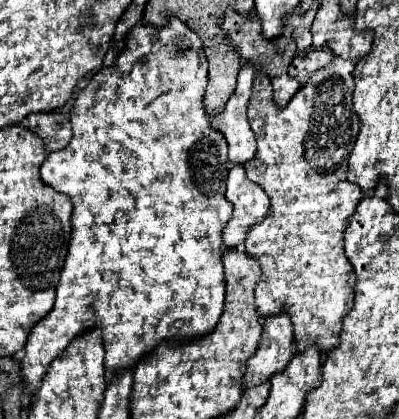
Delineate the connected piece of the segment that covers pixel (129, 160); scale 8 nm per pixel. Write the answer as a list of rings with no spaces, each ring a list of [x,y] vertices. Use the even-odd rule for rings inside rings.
[[[172,16],[168,18],[168,24],[162,28],[144,26],[138,24],[130,34],[126,36],[126,50],[118,54],[112,68],[104,68],[98,74],[92,76],[90,84],[78,92],[76,104],[70,112],[70,124],[74,130],[74,136],[70,144],[60,150],[58,154],[48,154],[40,168],[40,178],[44,184],[52,186],[58,192],[64,192],[70,196],[74,204],[72,212],[72,242],[68,246],[68,256],[60,274],[58,290],[56,290],[56,304],[50,310],[46,318],[42,318],[32,332],[28,334],[26,346],[24,346],[24,358],[20,362],[22,368],[22,380],[28,386],[28,394],[34,402],[34,394],[40,388],[40,382],[50,366],[50,362],[64,352],[64,348],[80,334],[92,328],[102,330],[102,340],[106,348],[104,366],[106,372],[118,374],[124,370],[132,370],[144,356],[148,356],[156,346],[164,342],[188,342],[194,338],[202,338],[204,334],[210,334],[216,324],[220,322],[220,316],[224,312],[224,268],[222,268],[222,230],[226,222],[232,218],[232,206],[226,200],[226,174],[230,172],[230,162],[226,156],[226,140],[218,130],[210,126],[210,118],[204,110],[204,92],[208,84],[208,62],[204,56],[202,42],[194,30],[190,30],[180,18]]]

